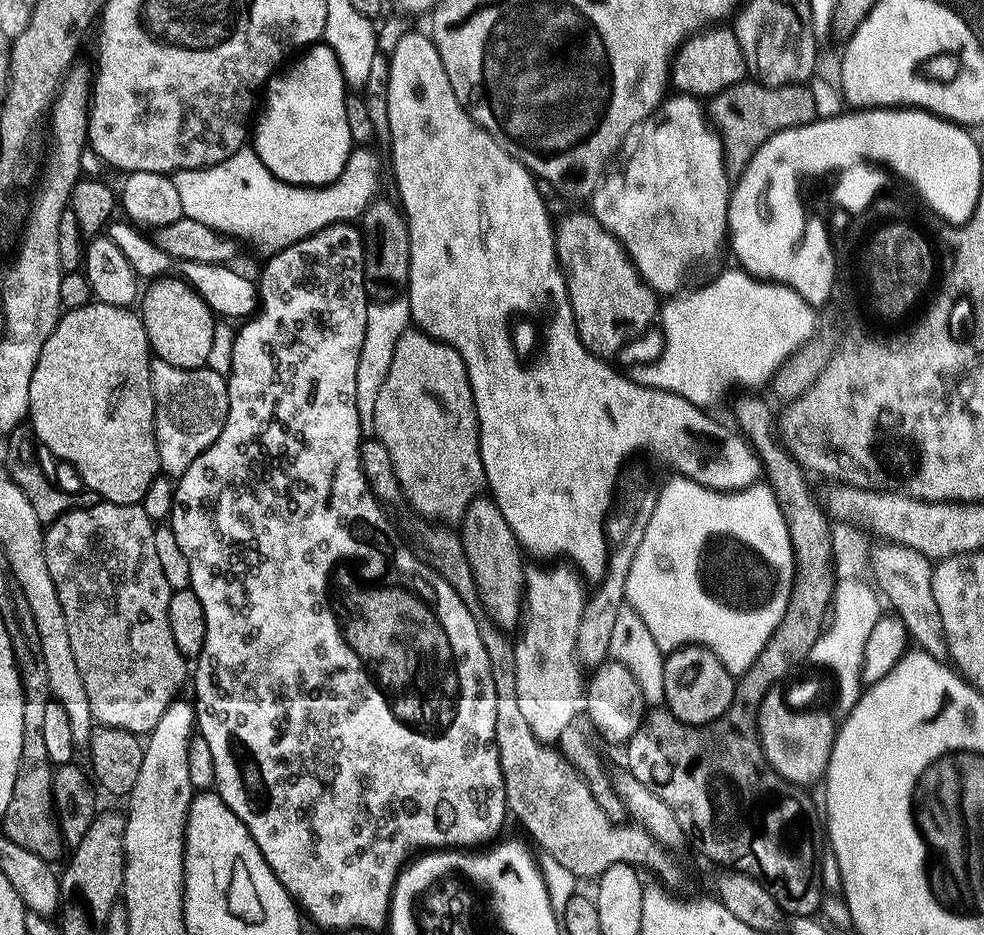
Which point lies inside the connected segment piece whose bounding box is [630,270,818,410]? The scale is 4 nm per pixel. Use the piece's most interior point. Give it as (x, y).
(739, 330)

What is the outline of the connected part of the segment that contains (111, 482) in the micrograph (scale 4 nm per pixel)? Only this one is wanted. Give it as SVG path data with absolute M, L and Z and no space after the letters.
M99 302L82 306L82 310L65 311L60 317L54 334L50 334L46 346L42 346L42 358L38 358L38 366L34 370L34 378L30 382L30 410L28 411L30 427L37 441L43 447L45 444L58 459L65 460L70 467L76 468L81 482L85 484L83 487L87 491L92 492L101 501L109 504L121 504L122 506L143 505L145 503L144 499L148 496L148 491L156 484L156 475L161 475L162 472L160 451L156 441L156 403L154 402L154 390L152 389L154 353L148 341L143 319L137 313L135 316L134 313L135 311L132 308L119 308L118 306L110 306Z

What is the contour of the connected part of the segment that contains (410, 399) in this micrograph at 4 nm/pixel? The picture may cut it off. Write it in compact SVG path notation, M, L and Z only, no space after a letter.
M409 330L397 342L393 354L393 361L390 363L390 372L385 375L385 384L382 386L381 394L378 396L377 414L374 416L376 423L375 439L383 442L386 450L390 452L390 462L394 466L394 474L400 483L400 489L404 495L405 501L413 513L423 516L429 522L435 522L440 526L456 526L464 519L470 504L482 496L486 488L484 478L484 467L482 466L482 454L480 453L480 423L476 417L476 403L474 394L470 386L470 378L462 358L448 344L440 344L436 340L431 340L419 330Z

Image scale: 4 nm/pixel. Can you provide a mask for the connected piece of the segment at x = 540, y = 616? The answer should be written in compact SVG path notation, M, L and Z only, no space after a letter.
M560 562L557 568L531 568L524 574L522 636L515 643L515 694L522 718L534 731L534 736L543 744L557 745L567 725L579 721L582 713L587 711L587 687L583 667L577 658L578 629L582 623L582 614L590 599L584 593L586 581L575 567Z

